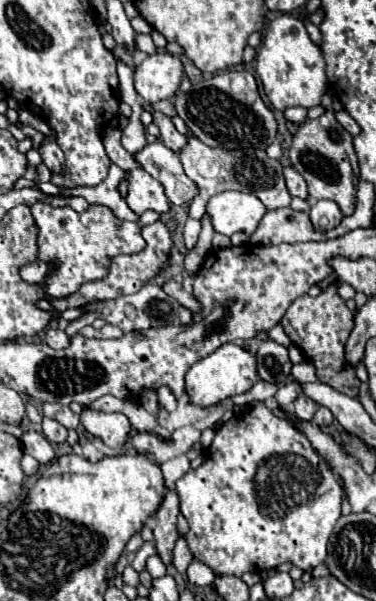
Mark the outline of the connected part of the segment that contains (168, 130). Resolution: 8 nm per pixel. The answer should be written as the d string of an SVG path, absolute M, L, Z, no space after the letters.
M143 104L143 110L147 110L147 112L151 112L151 114L153 114L153 122L155 122L155 124L157 124L157 128L161 130L163 144L165 144L167 148L171 148L173 152L177 152L177 148L181 148L181 144L185 144L187 136L179 134L179 132L175 130L175 126L173 126L171 118L167 118L167 116L165 116L165 114L161 114L161 112L155 112L149 104Z

